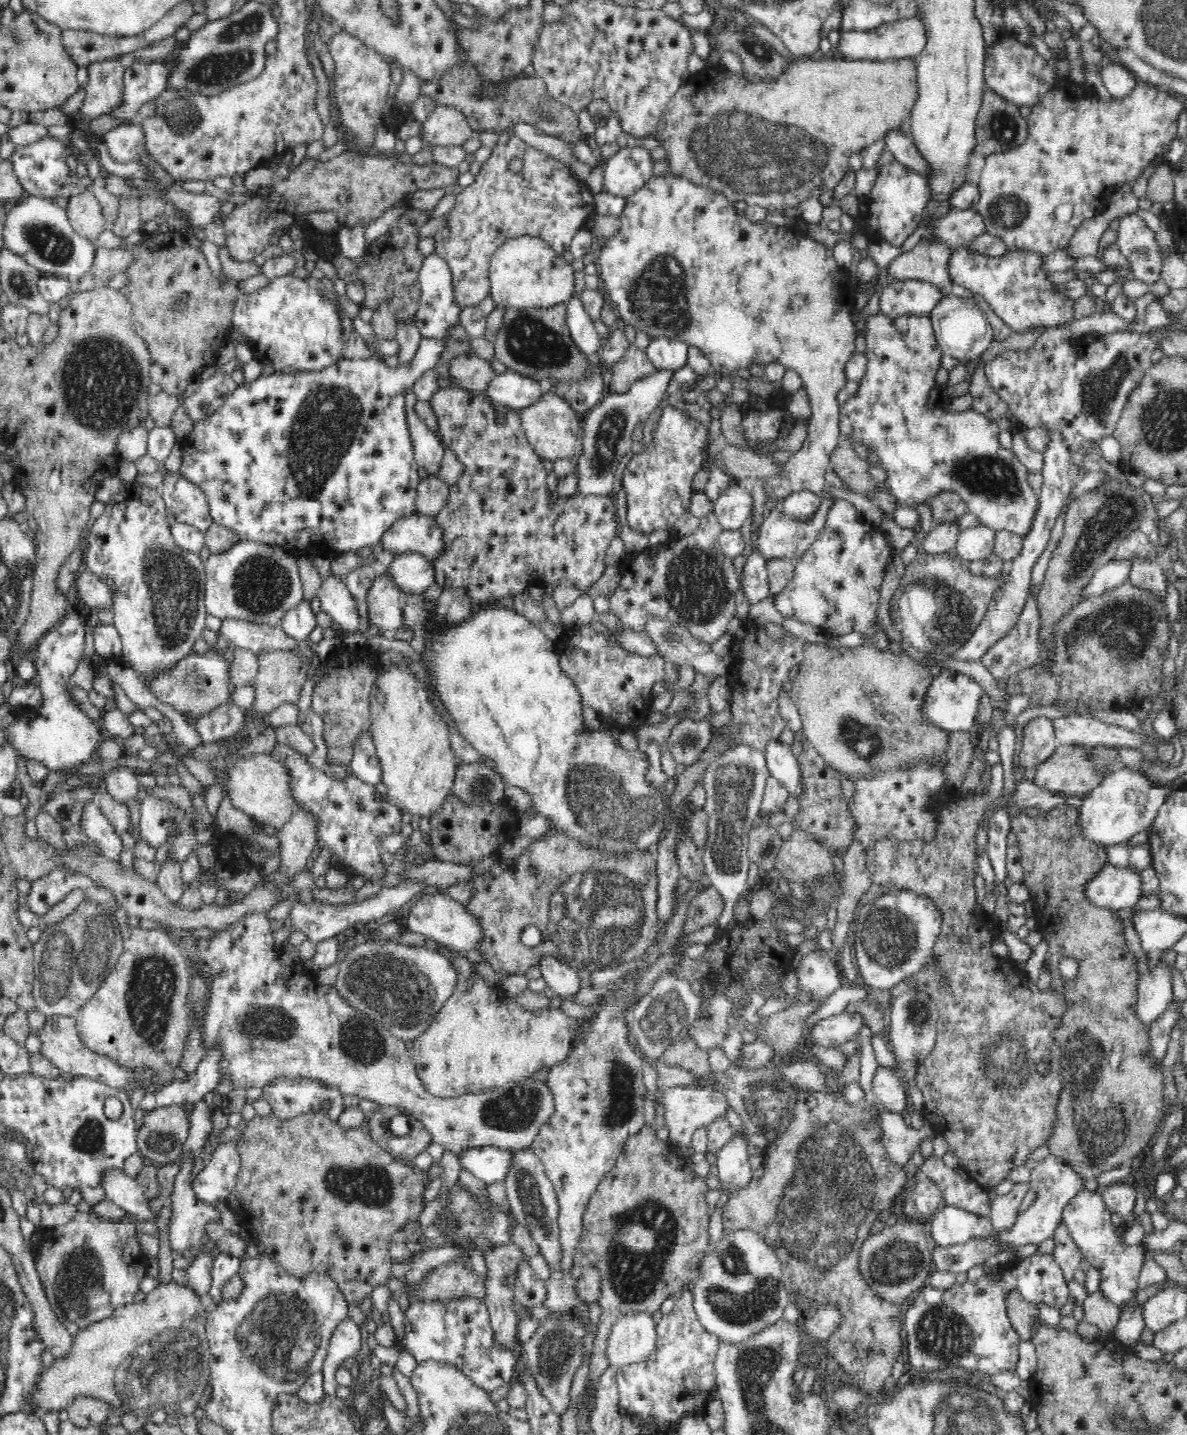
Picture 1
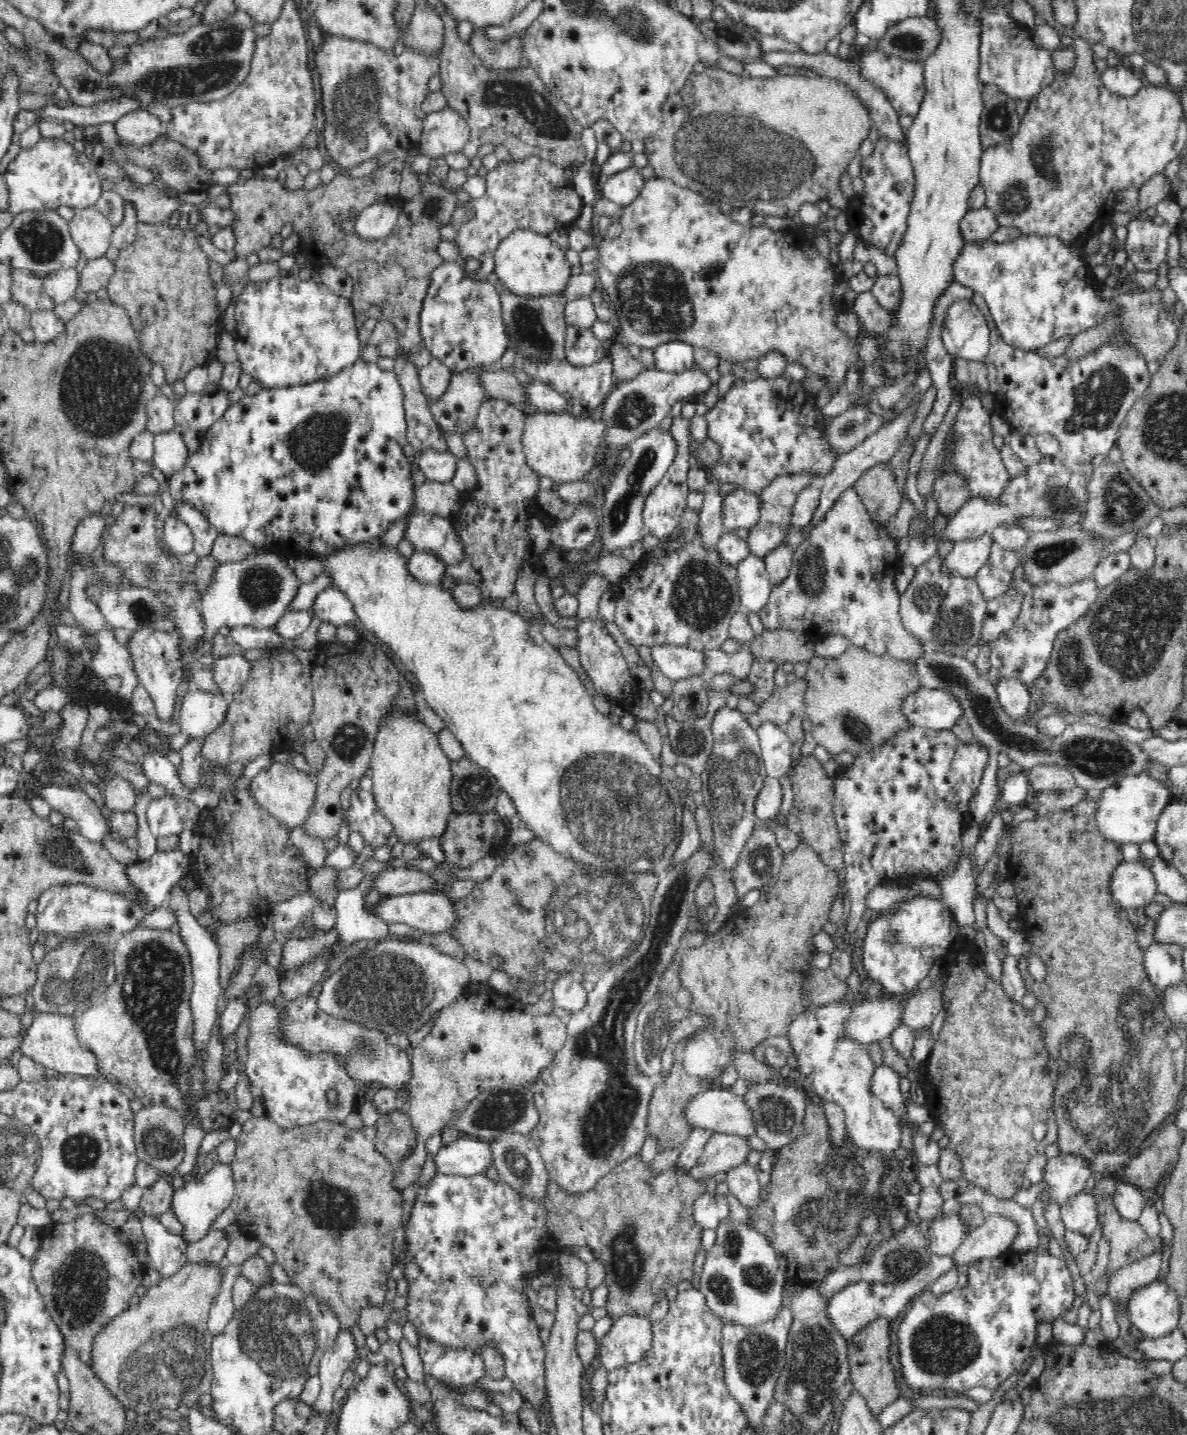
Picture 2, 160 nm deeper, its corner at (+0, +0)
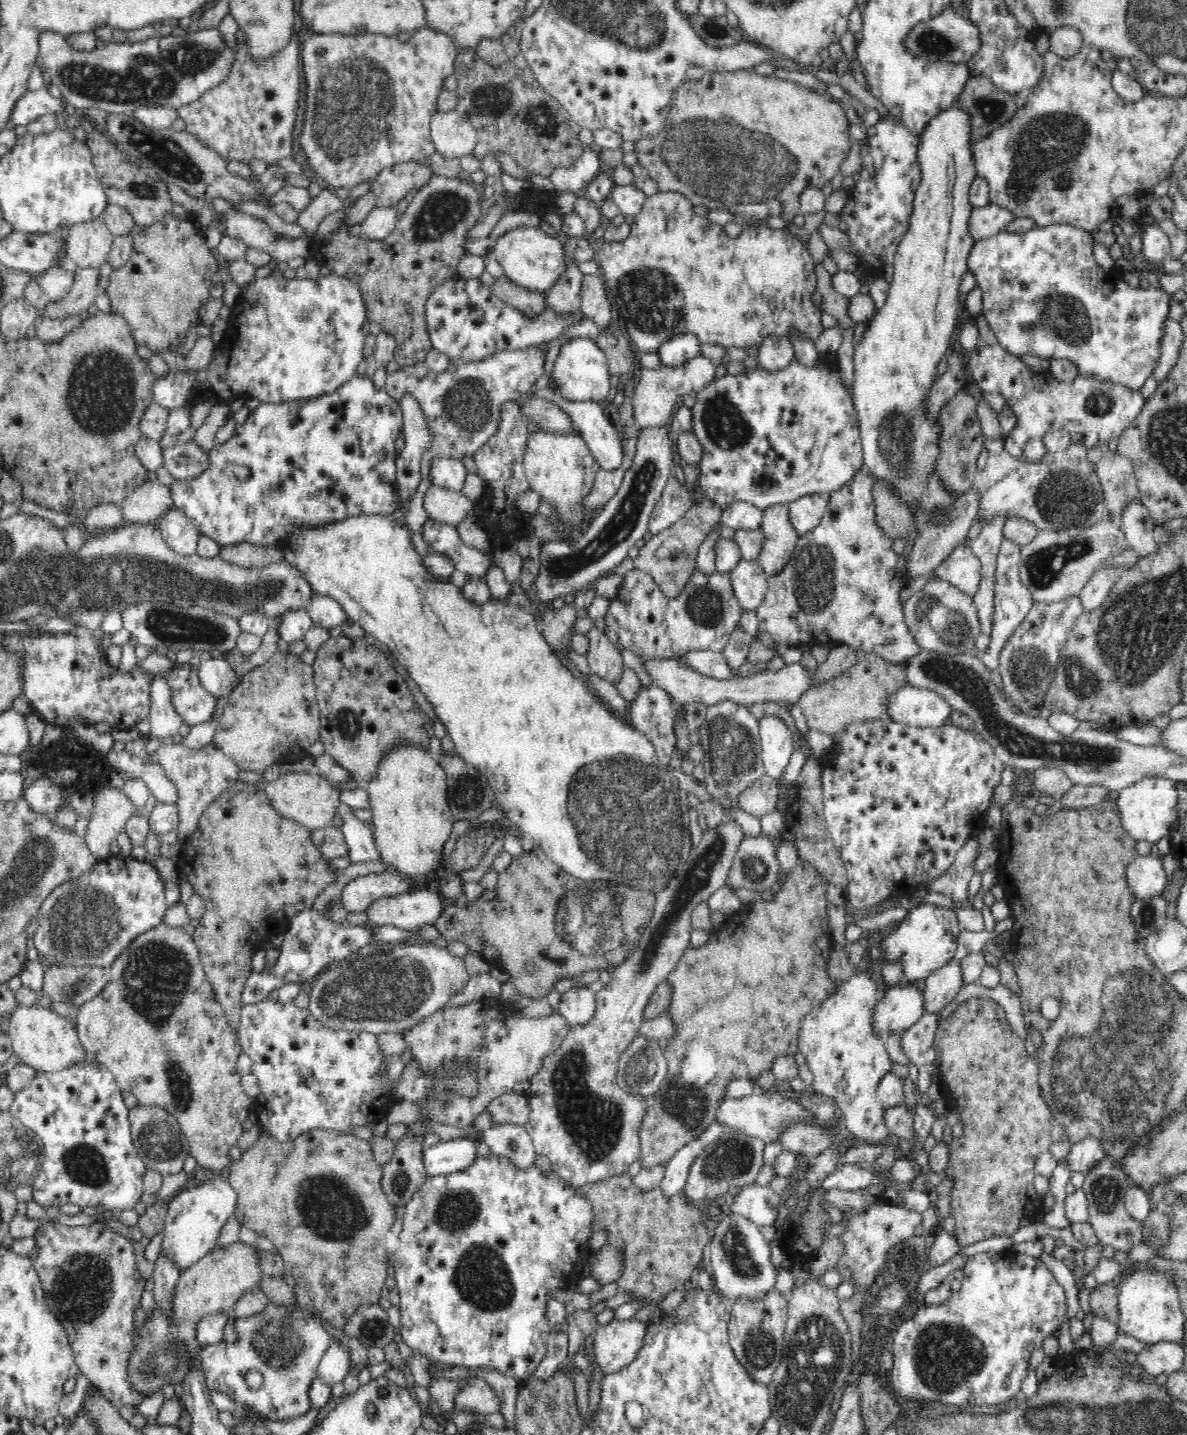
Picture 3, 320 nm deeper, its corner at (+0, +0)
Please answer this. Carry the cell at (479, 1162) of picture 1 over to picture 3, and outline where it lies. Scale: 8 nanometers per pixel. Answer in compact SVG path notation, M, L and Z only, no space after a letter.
M469 1139L439 1141L425 1148L424 1166L427 1176L451 1175L470 1168L476 1158L476 1142Z

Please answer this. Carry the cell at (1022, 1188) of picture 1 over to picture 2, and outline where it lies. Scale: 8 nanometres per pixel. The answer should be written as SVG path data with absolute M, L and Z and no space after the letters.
M987 1214L983 1224L975 1228L954 1252L957 1267L998 1258L999 1255L1009 1250L1009 1246L1018 1238L1019 1233L1018 1224L1010 1218Z

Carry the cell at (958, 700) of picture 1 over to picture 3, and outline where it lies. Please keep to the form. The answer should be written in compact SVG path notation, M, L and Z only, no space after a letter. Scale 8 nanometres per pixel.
M910 684L889 696L888 710L893 722L915 728L945 726L954 712L947 697Z

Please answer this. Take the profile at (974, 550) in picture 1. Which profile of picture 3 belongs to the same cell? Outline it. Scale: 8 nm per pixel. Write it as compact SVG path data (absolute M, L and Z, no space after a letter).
M962 542L930 573L973 596L981 581L981 560L970 545Z

